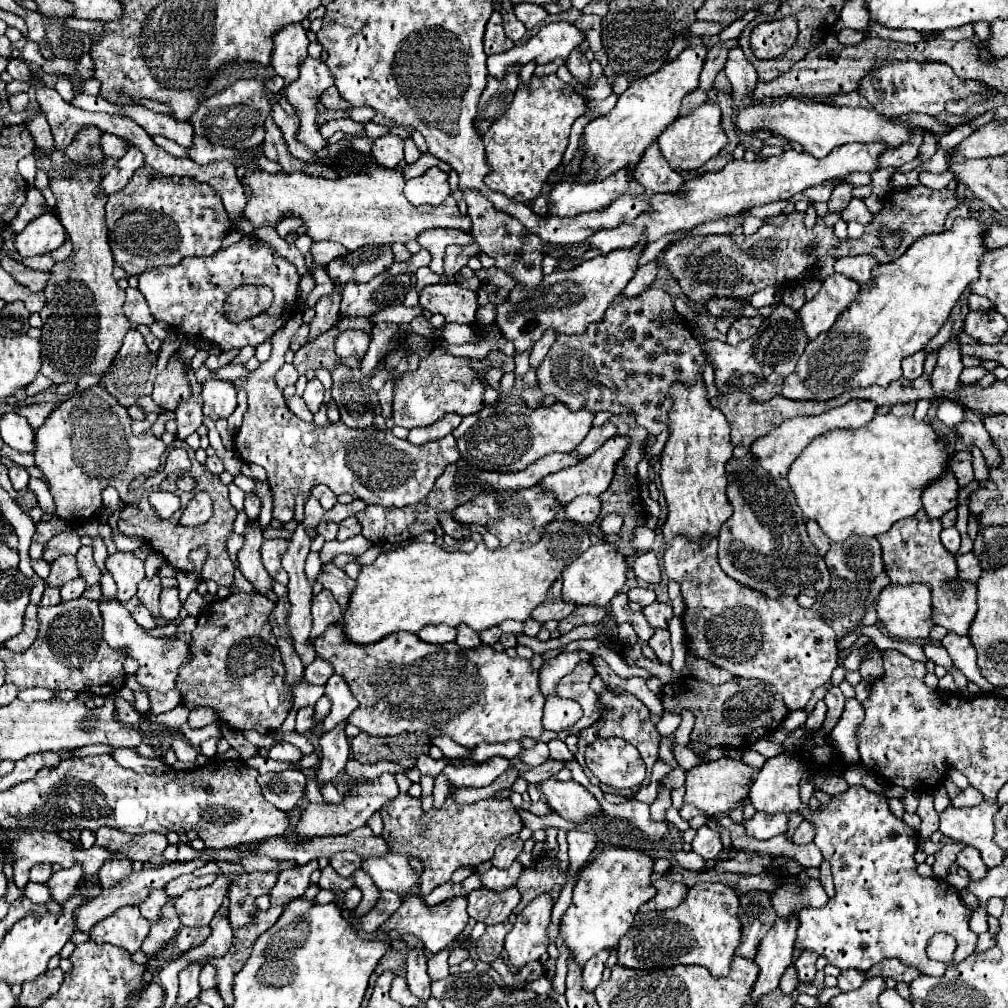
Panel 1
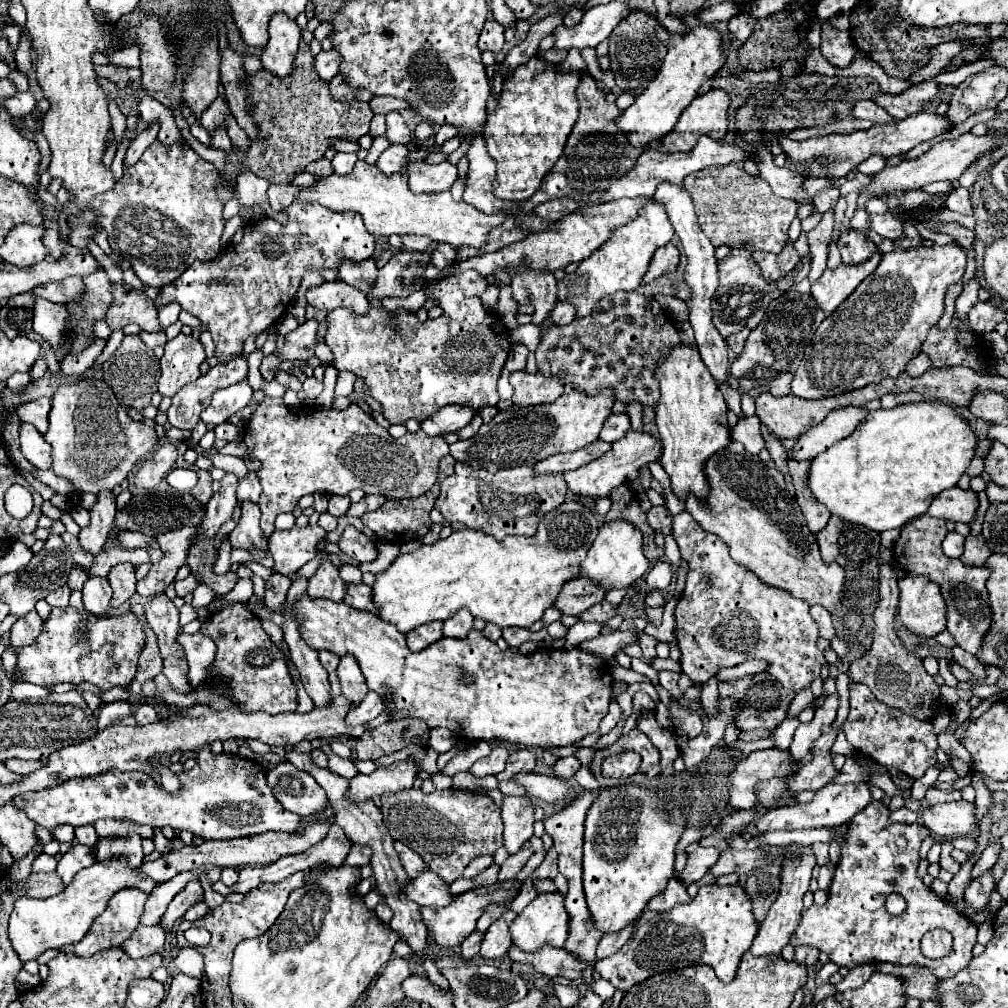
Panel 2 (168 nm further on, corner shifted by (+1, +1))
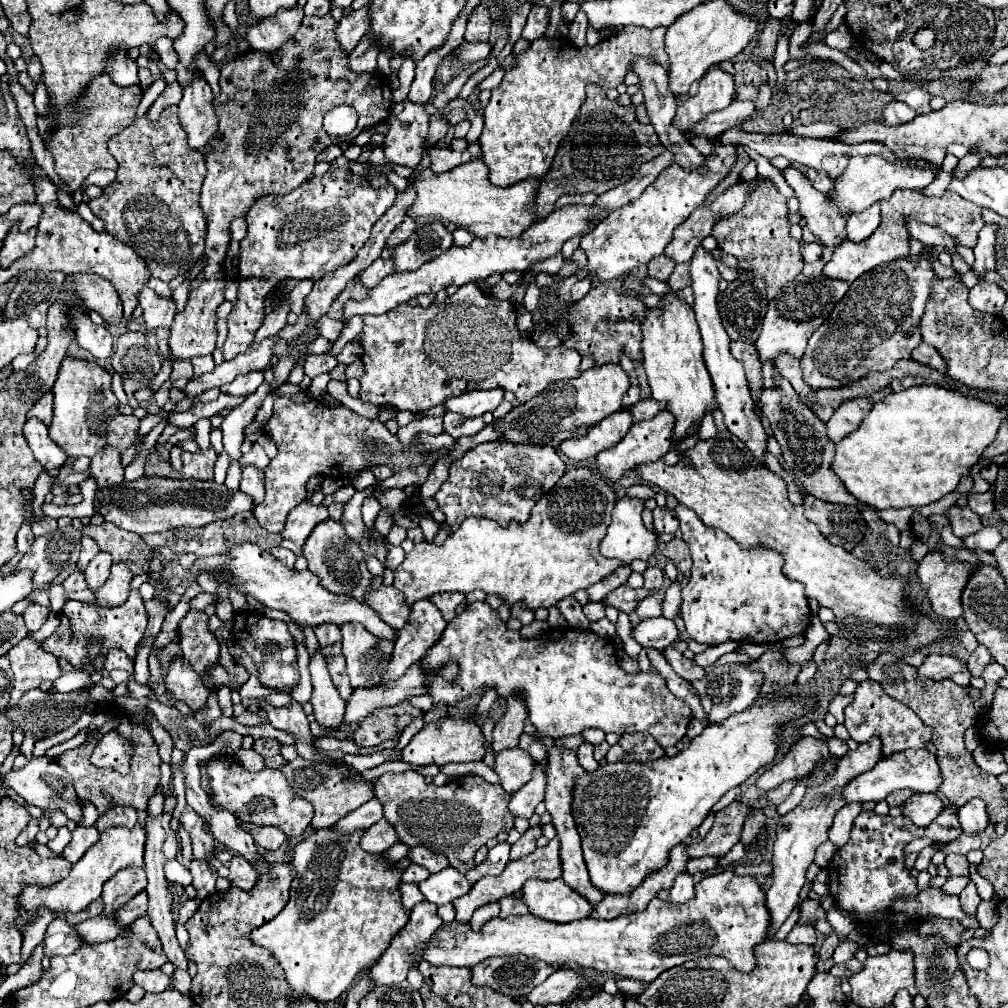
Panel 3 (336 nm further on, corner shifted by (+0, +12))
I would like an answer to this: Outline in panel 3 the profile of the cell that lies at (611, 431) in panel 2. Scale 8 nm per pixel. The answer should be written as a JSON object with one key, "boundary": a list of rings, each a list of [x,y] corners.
{"boundary":[[[640,400],[630,408],[630,414],[634,416],[634,420],[650,420],[654,418],[660,410],[664,410],[666,404],[658,404],[658,400]]]}

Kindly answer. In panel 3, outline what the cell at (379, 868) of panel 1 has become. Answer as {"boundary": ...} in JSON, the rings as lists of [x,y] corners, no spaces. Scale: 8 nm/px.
{"boundary":[[[450,866],[442,872],[430,874],[430,878],[420,884],[420,892],[424,894],[424,898],[438,906],[464,896],[466,892],[470,892],[470,888],[472,884],[466,880],[466,876]]]}

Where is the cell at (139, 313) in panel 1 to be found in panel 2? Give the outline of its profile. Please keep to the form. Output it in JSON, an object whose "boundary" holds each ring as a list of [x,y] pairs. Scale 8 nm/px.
{"boundary":[[[125,283],[113,285],[113,305],[105,321],[111,329],[123,329],[127,323],[137,323],[143,331],[161,331],[153,301]]]}

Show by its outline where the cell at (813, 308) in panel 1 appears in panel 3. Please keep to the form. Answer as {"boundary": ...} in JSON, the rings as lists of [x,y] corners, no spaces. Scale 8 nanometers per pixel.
{"boundary":[[[898,190],[892,194],[892,198],[882,200],[880,204],[882,204],[882,222],[878,226],[878,232],[874,232],[870,240],[862,240],[862,244],[854,244],[850,240],[842,242],[834,250],[832,260],[824,266],[824,272],[822,272],[824,276],[854,282],[858,276],[862,276],[864,272],[880,264],[906,258],[910,254],[910,232],[906,228],[906,218],[914,218],[922,224],[938,226],[946,234],[950,234],[954,240],[958,240],[962,246],[968,246],[968,248],[974,248],[978,232],[984,226],[982,208],[978,208],[976,204],[970,204],[962,196],[948,190],[942,196],[926,196],[922,190]]]}

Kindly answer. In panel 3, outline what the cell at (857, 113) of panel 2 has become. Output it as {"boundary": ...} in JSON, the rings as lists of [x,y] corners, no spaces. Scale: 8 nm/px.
{"boundary":[[[890,102],[886,108],[884,108],[884,122],[890,124],[890,126],[898,126],[898,124],[908,124],[910,120],[914,120],[916,116],[916,110],[906,106],[904,102]]]}

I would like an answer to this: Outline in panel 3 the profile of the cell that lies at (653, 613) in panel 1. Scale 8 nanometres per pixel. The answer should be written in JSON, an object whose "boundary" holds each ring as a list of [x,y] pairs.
{"boundary":[[[650,566],[642,572],[644,576],[644,588],[654,592],[654,590],[660,590],[662,584],[664,584],[664,570],[660,566]]]}

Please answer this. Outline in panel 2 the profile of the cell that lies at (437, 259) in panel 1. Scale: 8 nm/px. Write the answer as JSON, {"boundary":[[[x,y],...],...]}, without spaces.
{"boundary":[[[405,235],[401,239],[403,239],[405,249],[409,249],[409,251],[429,251],[431,245],[437,245],[433,239],[421,237],[421,235]]]}

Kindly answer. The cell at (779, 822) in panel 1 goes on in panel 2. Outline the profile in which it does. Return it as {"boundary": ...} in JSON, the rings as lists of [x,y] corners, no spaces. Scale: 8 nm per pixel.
{"boundary":[[[865,783],[853,785],[825,785],[821,787],[821,791],[815,793],[815,799],[811,803],[799,803],[793,807],[777,807],[777,809],[769,809],[765,815],[761,815],[755,821],[755,831],[765,833],[765,831],[793,831],[793,829],[811,829],[811,827],[837,827],[847,823],[855,813],[859,813],[867,803],[871,801],[871,793],[867,789]]]}

